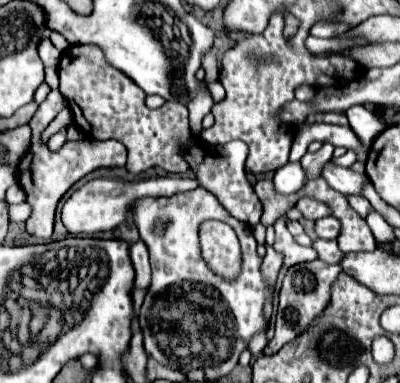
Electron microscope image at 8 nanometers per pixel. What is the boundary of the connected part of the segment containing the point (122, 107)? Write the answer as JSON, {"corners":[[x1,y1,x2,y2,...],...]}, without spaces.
{"corners":[[69,46,67,52,63,52,61,62,59,62,59,82,61,82,61,94,67,98,69,108,73,112,73,120,75,126,79,126,79,130,95,140,121,140,129,152,129,160,127,160,127,170,131,174,141,174,149,168,163,168,167,172,189,172,189,164,187,160,181,156,181,150,187,148,193,140,193,134,189,130,189,112,187,106,179,104,179,102,165,102,161,108,157,110,149,110,145,106,145,92,123,72,115,70,115,66,111,66,105,60,105,54,99,46]]}

